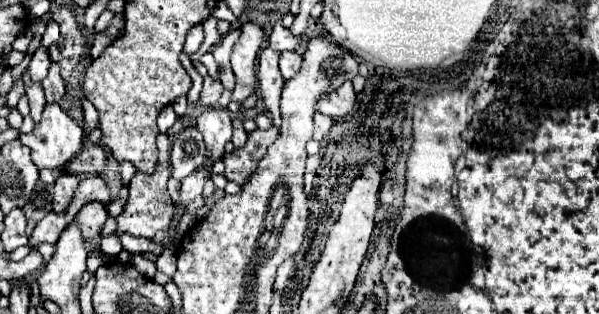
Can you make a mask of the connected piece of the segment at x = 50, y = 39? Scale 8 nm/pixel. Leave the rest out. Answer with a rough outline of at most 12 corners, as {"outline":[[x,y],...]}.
{"outline":[[54,20],[46,24],[42,46],[58,40],[58,24]]}

